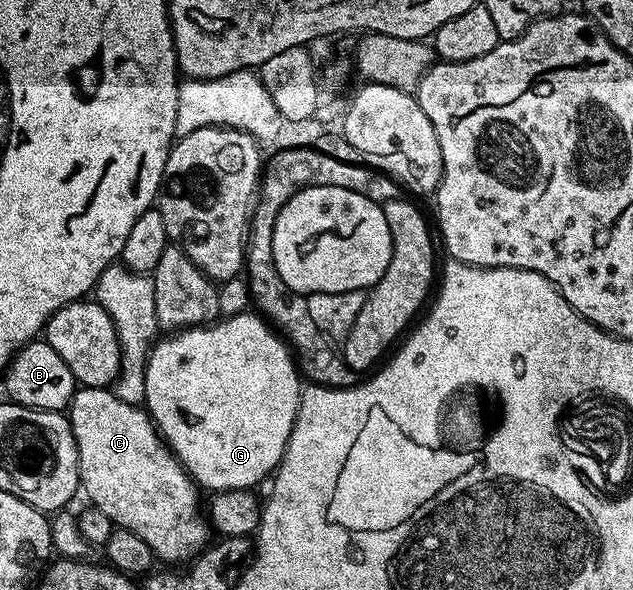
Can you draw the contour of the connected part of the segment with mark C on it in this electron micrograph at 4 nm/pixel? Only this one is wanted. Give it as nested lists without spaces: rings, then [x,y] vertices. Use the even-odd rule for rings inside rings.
[[[79,387],[71,398],[69,420],[76,439],[81,491],[91,498],[90,506],[105,513],[115,527],[137,533],[153,549],[156,560],[167,562],[164,564],[186,564],[208,546],[209,525],[201,512],[200,488],[172,455],[142,406],[121,401],[114,390],[106,387]]]

